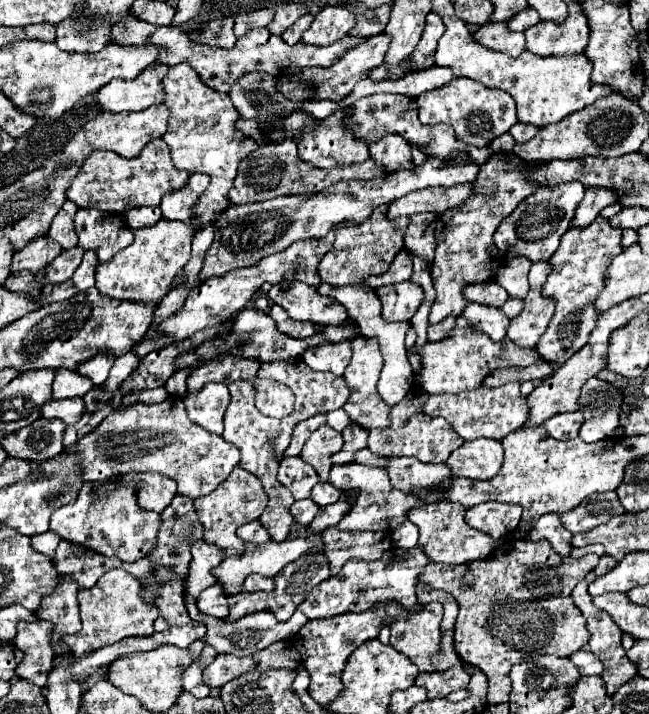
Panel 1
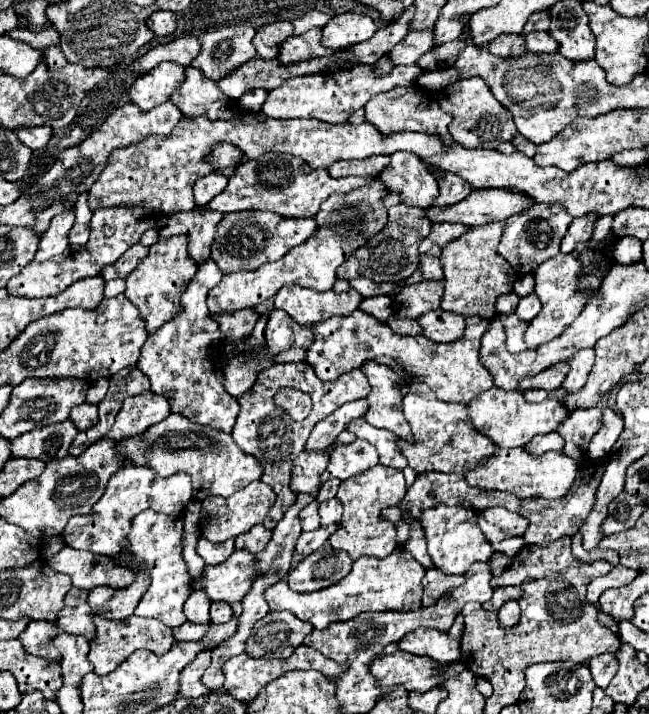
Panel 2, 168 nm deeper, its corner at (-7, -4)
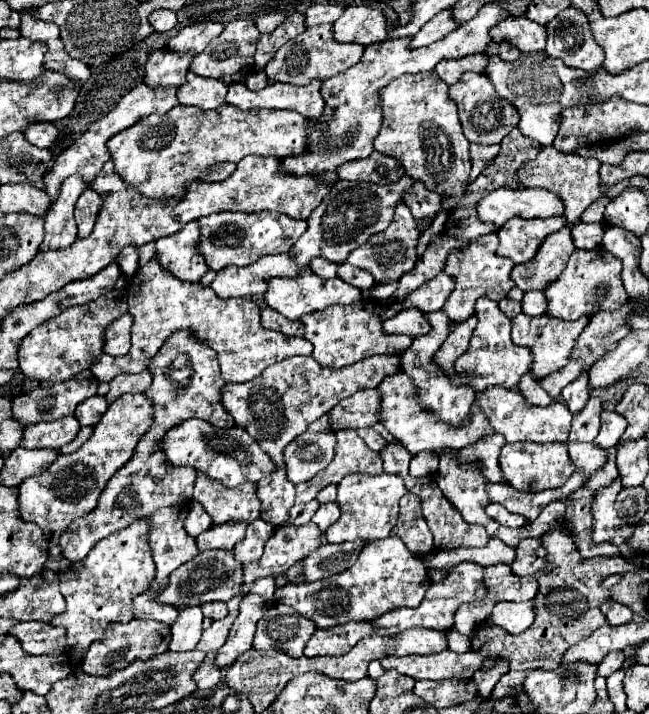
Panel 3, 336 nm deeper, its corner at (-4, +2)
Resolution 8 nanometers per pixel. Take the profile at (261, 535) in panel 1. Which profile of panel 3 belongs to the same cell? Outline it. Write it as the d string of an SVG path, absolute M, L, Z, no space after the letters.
M254 520L246 528L246 538L234 546L234 556L238 562L246 564L252 560L258 560L262 556L262 550L266 546L266 540L272 536L274 526L266 524L264 520Z

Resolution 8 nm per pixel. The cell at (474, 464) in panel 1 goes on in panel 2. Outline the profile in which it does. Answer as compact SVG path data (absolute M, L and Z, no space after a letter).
M497 448L495 454L475 470L467 470L465 478L471 486L479 486L483 490L507 490L517 498L563 498L571 484L577 478L577 462L565 456L563 452L549 452L541 456L531 456L523 448L503 450Z

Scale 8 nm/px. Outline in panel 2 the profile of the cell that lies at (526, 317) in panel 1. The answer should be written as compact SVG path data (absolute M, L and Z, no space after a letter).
M575 252L571 254L557 254L557 258L549 258L549 262L543 262L535 272L535 294L543 302L543 310L529 322L529 330L525 332L525 342L529 348L537 348L555 336L559 336L571 322L581 314L585 308L585 302L597 294L599 288L593 290L579 290L577 280L581 276L581 262Z

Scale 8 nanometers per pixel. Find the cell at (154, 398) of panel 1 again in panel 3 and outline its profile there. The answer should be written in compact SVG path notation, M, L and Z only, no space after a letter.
M122 394L114 404L110 404L98 426L94 426L94 434L78 452L58 454L46 472L32 476L18 486L20 518L38 524L48 542L58 542L60 534L72 524L74 518L96 508L100 492L112 474L132 458L136 444L150 430L152 422L154 404L146 394Z

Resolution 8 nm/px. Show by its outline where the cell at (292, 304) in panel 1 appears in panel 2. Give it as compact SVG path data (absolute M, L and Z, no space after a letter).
M283 286L275 294L275 308L285 310L295 322L313 326L331 316L349 316L361 304L363 296L357 290L335 294L333 290L317 292L301 286Z

